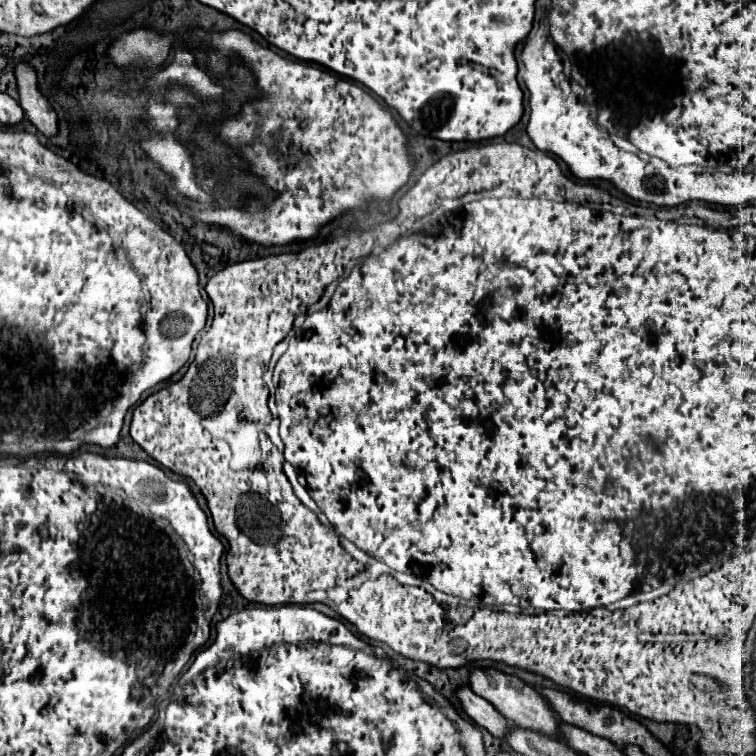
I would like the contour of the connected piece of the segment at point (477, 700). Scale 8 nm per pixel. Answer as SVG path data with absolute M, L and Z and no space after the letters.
M459 686L455 690L455 696L471 720L487 728L495 738L503 738L503 724L509 724L509 722L487 700L477 696L469 686Z

